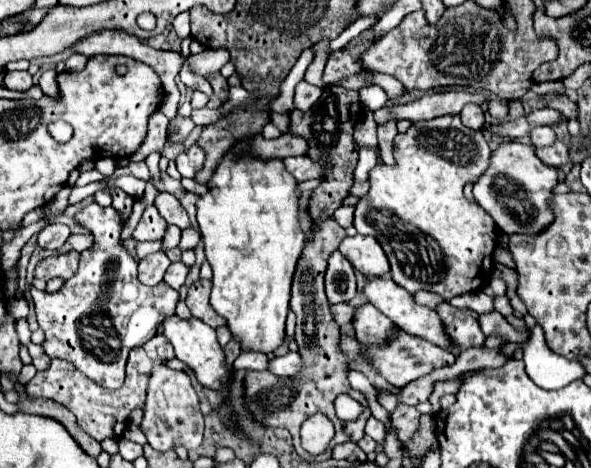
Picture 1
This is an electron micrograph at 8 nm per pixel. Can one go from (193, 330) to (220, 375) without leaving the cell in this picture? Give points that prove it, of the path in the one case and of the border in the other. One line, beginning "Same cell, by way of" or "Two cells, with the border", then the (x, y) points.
Same cell, by way of (215, 360)

